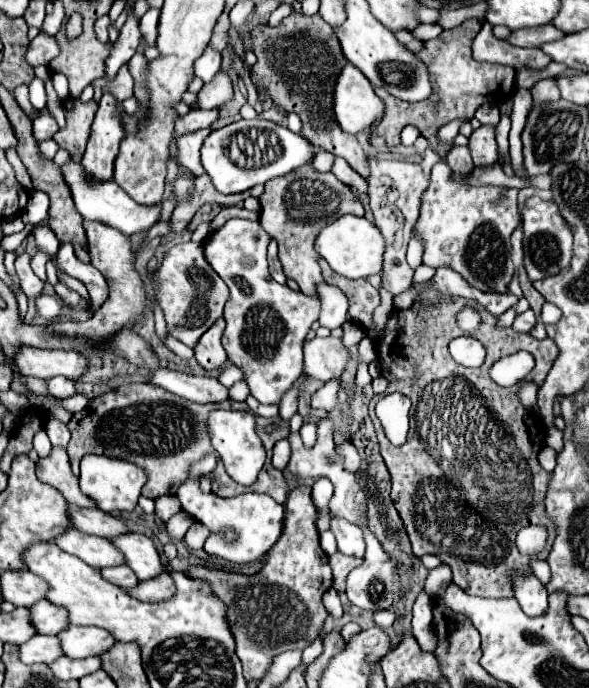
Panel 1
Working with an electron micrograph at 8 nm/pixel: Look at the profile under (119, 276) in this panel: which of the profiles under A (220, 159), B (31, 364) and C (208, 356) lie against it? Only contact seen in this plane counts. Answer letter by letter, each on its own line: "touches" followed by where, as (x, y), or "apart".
A: apart
B: touches (54, 348)
C: apart

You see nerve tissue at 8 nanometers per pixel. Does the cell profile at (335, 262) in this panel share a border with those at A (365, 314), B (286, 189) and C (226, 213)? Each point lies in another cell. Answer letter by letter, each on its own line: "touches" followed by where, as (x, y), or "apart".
A: touches (342, 275)
B: touches (329, 224)
C: apart

